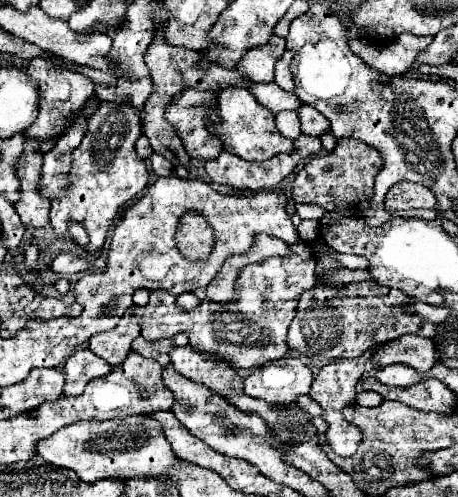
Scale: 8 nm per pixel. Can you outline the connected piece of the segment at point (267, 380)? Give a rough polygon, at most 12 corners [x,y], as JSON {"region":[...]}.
{"region":[[291,353],[245,379],[245,393],[291,405],[311,389],[311,369]]}

